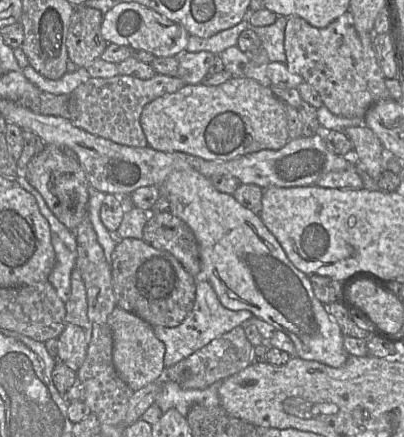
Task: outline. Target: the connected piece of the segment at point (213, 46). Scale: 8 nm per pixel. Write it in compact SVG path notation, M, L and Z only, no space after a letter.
M247 20L241 21L236 26L221 31L209 38L200 38L197 36L189 36L186 52L207 51L214 55L221 54L224 50L231 46L236 46L239 35L246 29L251 27Z

